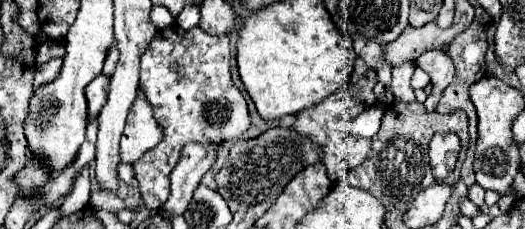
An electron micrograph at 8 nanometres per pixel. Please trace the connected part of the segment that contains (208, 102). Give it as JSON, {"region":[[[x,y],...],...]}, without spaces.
{"region":[[[170,27],[166,31],[160,31],[152,39],[152,43],[142,55],[140,91],[144,93],[146,101],[152,105],[154,119],[164,129],[164,139],[134,163],[134,173],[140,183],[144,205],[152,211],[158,211],[164,205],[164,201],[170,197],[170,173],[180,159],[182,147],[190,141],[202,145],[216,143],[220,147],[230,139],[240,139],[250,129],[250,115],[242,91],[232,81],[228,37],[212,37],[204,33],[200,27],[192,27],[190,31],[182,31],[180,27]]]}

